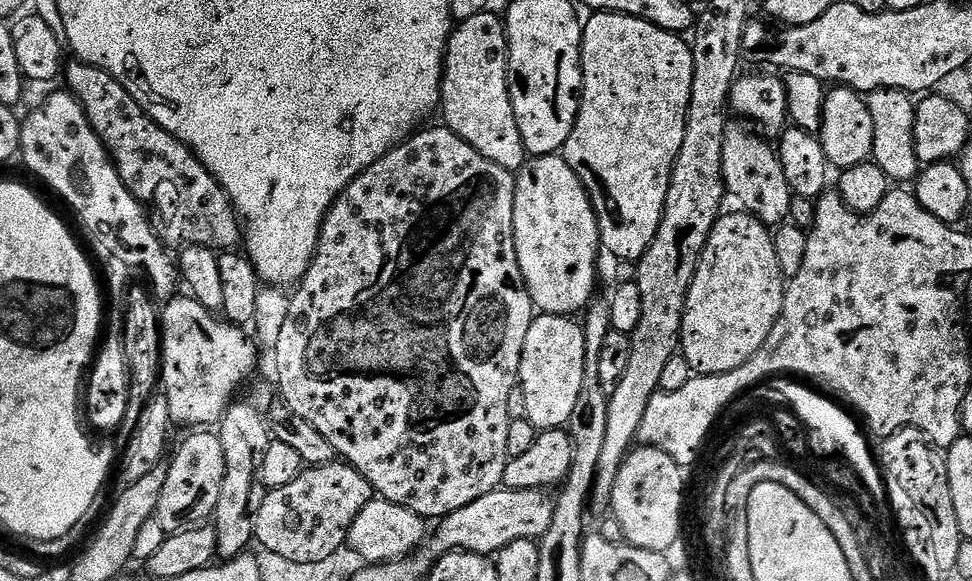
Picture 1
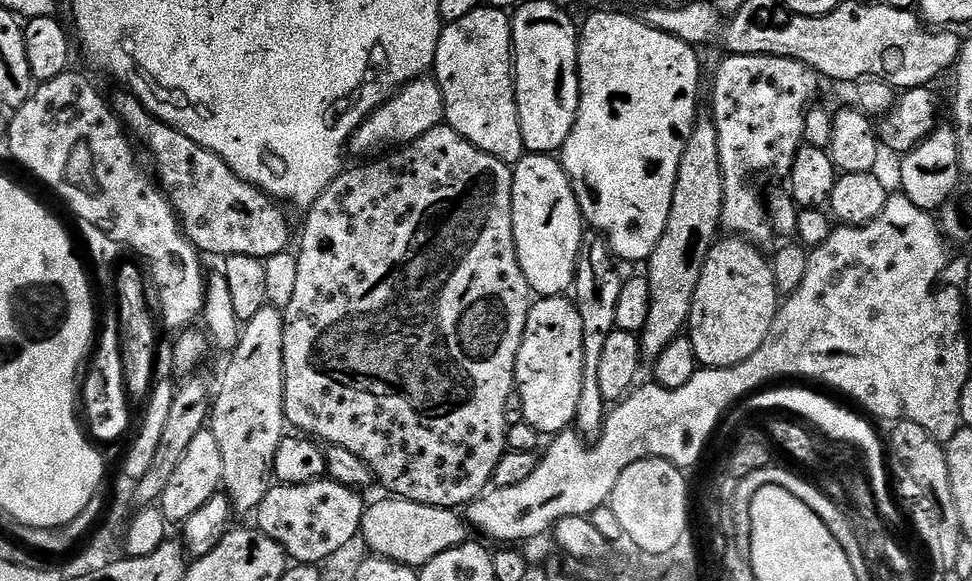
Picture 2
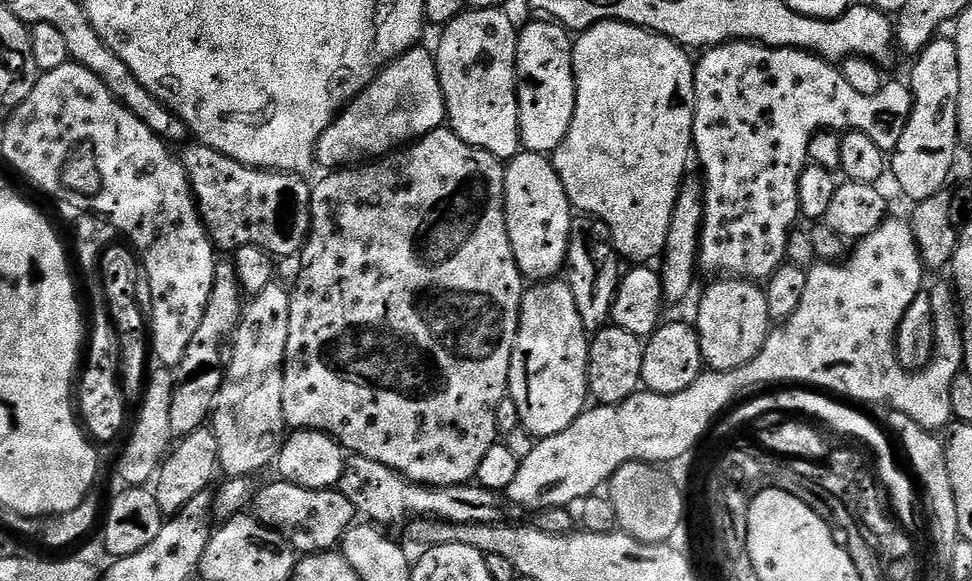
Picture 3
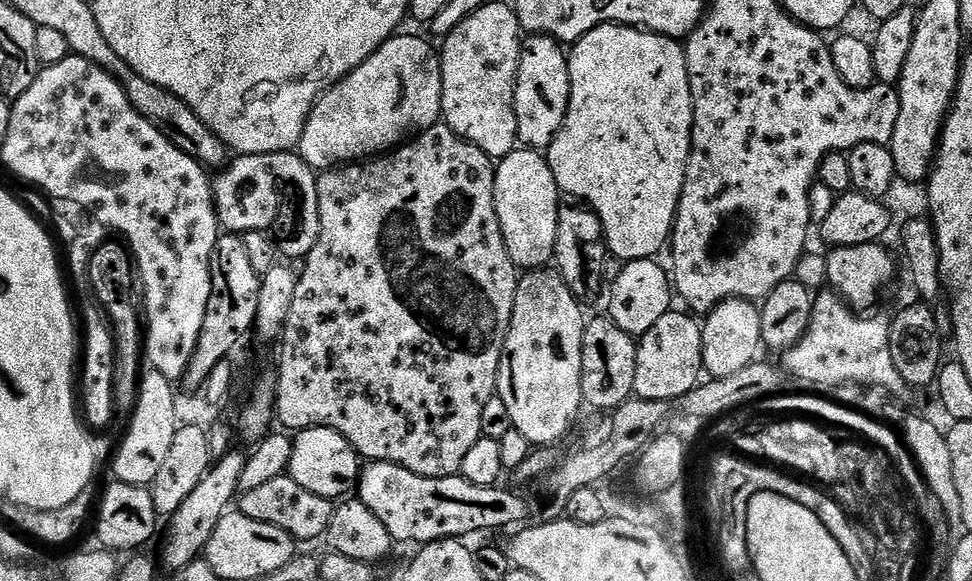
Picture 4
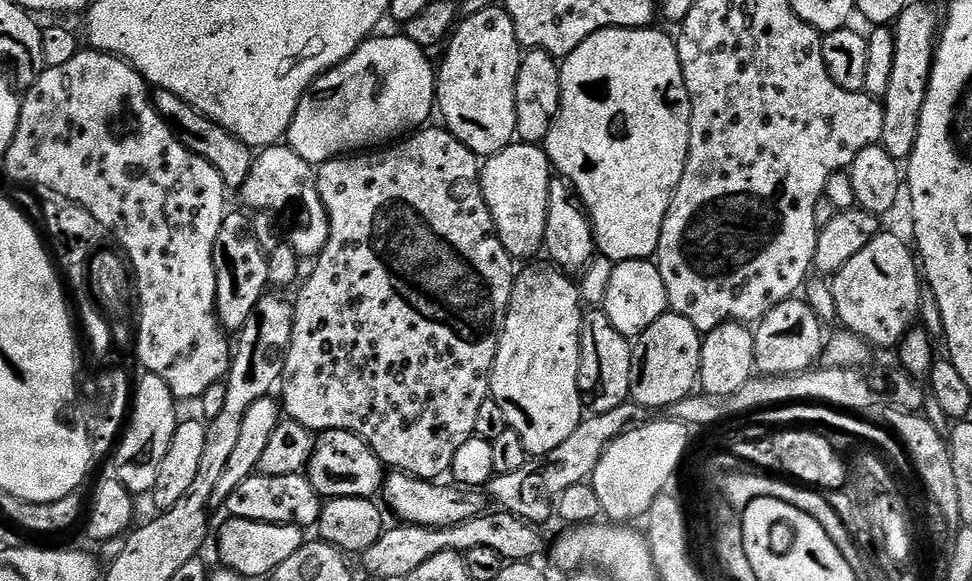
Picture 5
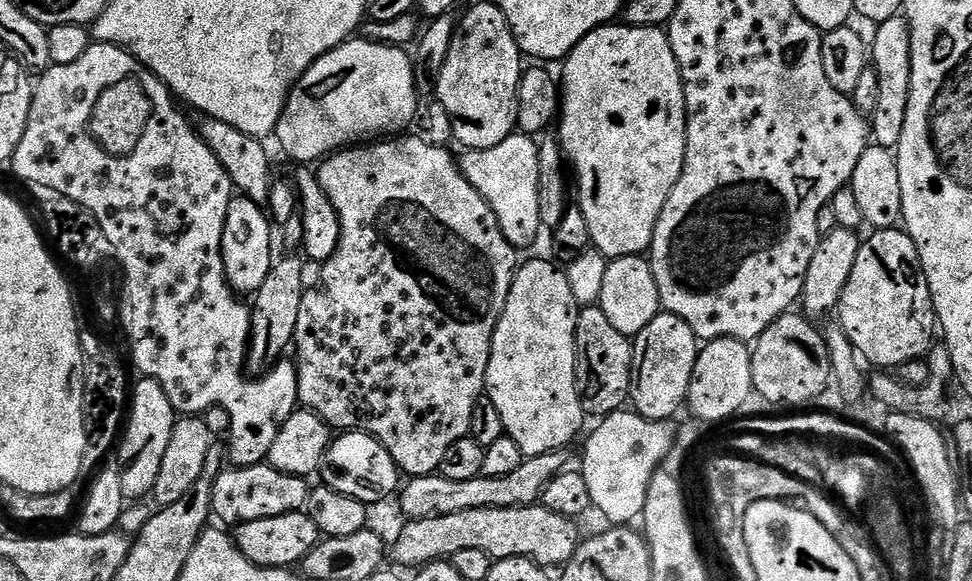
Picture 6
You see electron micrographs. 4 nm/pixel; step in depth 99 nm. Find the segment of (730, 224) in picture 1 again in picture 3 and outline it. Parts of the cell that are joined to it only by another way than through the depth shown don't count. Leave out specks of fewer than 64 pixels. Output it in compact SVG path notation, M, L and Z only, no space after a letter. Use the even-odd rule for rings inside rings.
M716 278L700 296L694 327L700 335L705 365L714 372L729 372L746 366L762 350L770 331L764 288L739 278Z

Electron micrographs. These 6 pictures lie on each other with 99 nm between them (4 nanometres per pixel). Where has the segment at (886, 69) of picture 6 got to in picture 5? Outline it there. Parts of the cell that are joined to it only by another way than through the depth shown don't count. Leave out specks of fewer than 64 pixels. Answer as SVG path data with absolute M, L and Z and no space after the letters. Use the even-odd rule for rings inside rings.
M910 2L902 10L900 17L894 21L896 34L894 62L890 74L890 90L886 90L886 94L882 97L884 125L880 144L897 162L907 161L918 138L922 104L926 102L926 90L932 73L932 59L936 56L936 42L941 27L941 13L939 16L932 4Z

